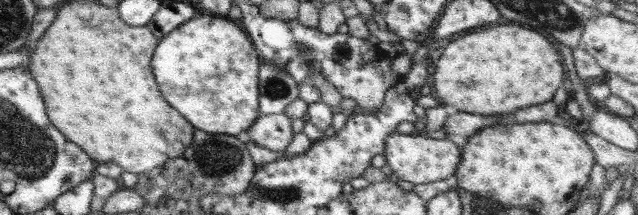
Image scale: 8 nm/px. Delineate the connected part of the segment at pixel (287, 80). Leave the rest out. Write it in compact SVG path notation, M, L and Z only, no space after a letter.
M262 62L259 71L259 106L261 115L284 114L285 109L299 97L299 84L295 79L274 63Z

